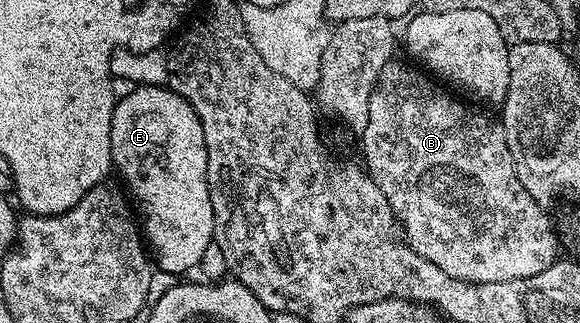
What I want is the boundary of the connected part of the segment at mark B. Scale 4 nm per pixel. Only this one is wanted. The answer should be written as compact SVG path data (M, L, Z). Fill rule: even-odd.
M393 58L386 62L386 66L382 66L374 90L370 94L370 114L366 118L366 130L362 134L362 140L364 140L363 165L378 186L378 190L382 190L382 194L386 194L386 202L390 202L392 213L396 216L404 239L412 245L412 249L419 256L426 258L434 266L438 266L438 270L446 270L446 274L450 274L450 278L458 278L471 284L510 282L514 278L534 278L534 274L547 273L548 267L556 260L556 251L561 251L562 244L558 239L558 232L554 224L552 228L551 222L548 221L549 213L537 200L530 198L530 194L526 192L526 186L522 186L522 182L518 180L514 158L510 154L510 146L506 142L503 123L499 119L491 120L490 117L483 116L482 113L475 112L472 108L467 108L463 104L463 102L465 103L463 99L457 98L447 87L437 83L427 71L421 70L411 63L408 64L403 64L399 58Z

